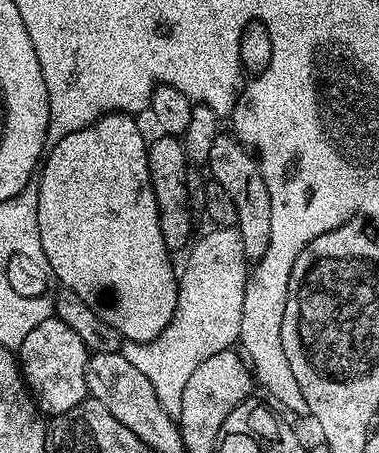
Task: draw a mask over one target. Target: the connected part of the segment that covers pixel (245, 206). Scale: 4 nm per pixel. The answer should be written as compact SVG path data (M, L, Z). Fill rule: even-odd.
M219 134L212 142L208 172L213 183L224 186L224 190L228 190L228 198L236 202L236 227L247 261L256 262L264 258L264 250L268 250L268 238L272 238L272 198L268 198L268 182L264 182L262 167L253 151L247 150L237 136Z

